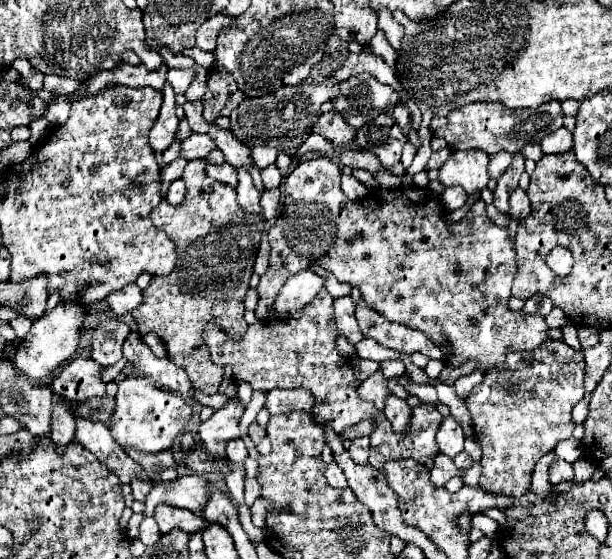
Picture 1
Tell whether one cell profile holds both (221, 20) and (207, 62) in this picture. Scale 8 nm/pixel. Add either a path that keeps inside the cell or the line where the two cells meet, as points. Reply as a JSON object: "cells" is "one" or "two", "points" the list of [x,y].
{"cells":"two","points":[[195,46],[198,47],[198,49],[202,49],[202,51],[213,51]]}

